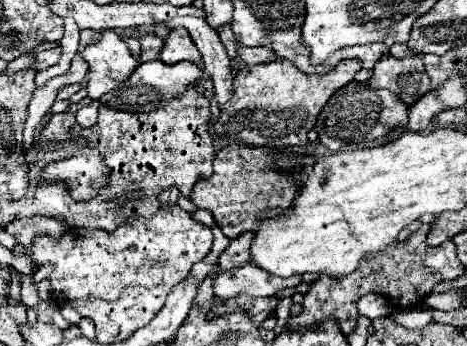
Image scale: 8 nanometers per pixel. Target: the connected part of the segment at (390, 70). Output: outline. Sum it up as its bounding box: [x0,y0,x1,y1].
[370,55,430,105]

